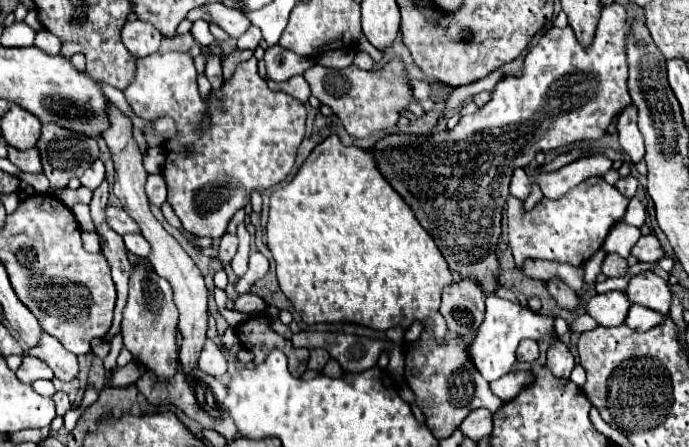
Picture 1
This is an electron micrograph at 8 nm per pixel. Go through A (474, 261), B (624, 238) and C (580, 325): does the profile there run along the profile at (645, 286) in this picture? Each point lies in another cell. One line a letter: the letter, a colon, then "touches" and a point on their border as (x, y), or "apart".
A: apart
B: apart
C: apart

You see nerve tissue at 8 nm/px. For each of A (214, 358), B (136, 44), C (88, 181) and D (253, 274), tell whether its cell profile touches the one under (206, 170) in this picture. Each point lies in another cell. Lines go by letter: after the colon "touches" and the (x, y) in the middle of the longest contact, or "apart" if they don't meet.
A: apart
B: touches (147, 55)
C: apart
D: apart

